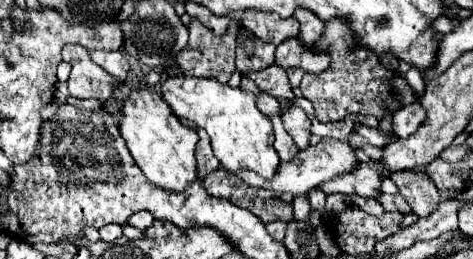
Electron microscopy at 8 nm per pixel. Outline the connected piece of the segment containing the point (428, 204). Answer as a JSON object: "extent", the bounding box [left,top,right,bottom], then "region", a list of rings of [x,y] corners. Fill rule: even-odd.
{"extent":[391,170,439,216],"region":[[[415,170],[417,174],[391,174],[391,180],[399,186],[407,204],[413,208],[417,216],[427,216],[439,204],[439,190],[435,184],[423,174],[423,170]]]}

